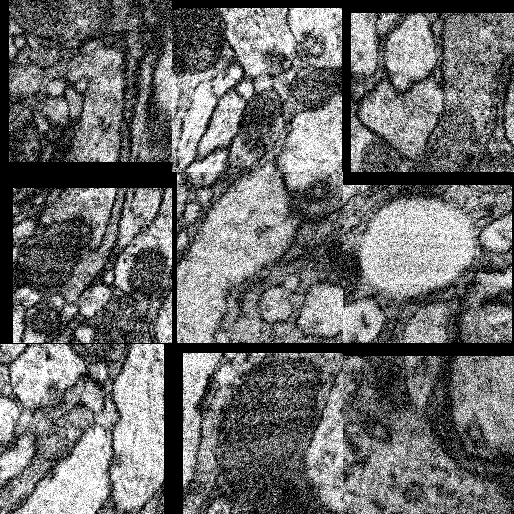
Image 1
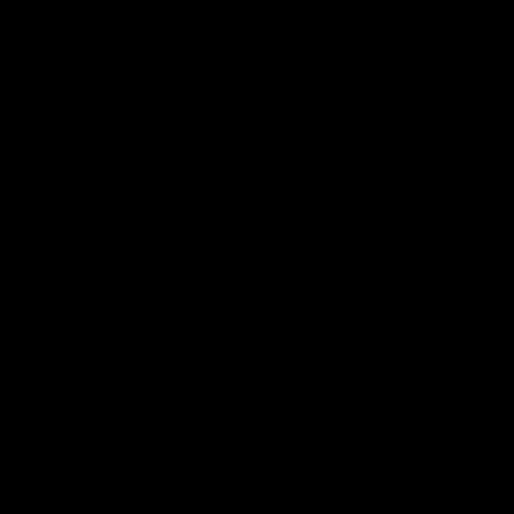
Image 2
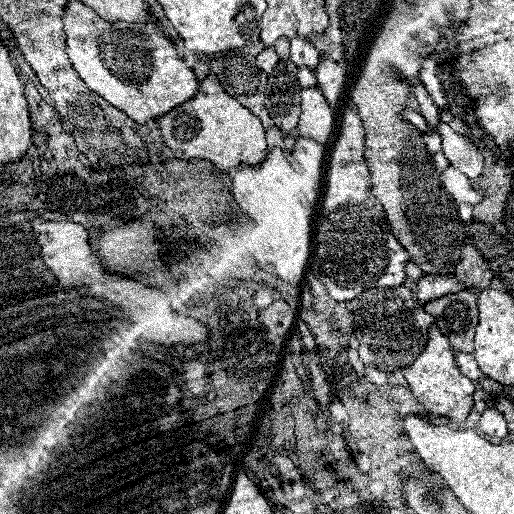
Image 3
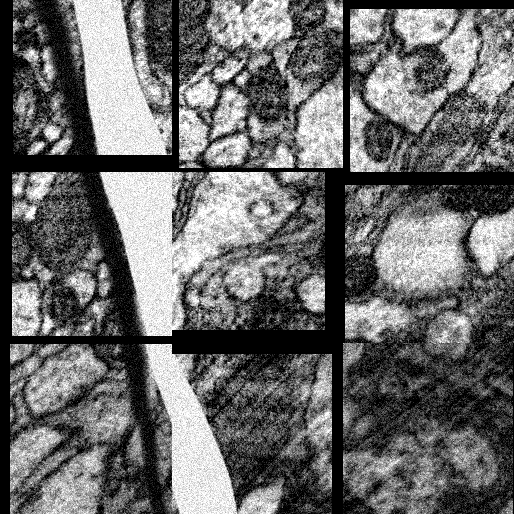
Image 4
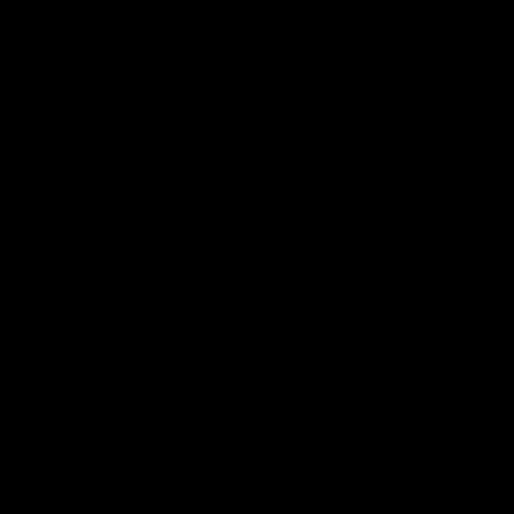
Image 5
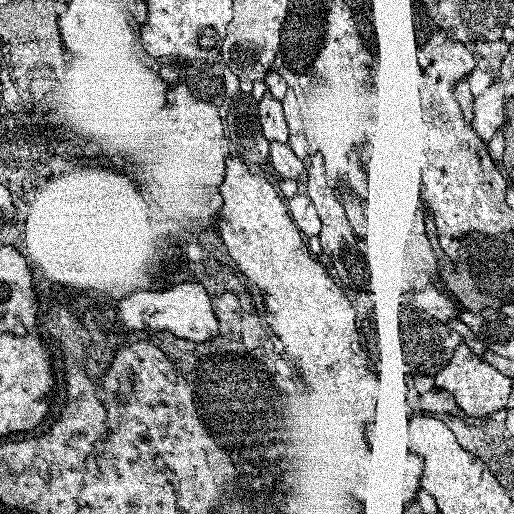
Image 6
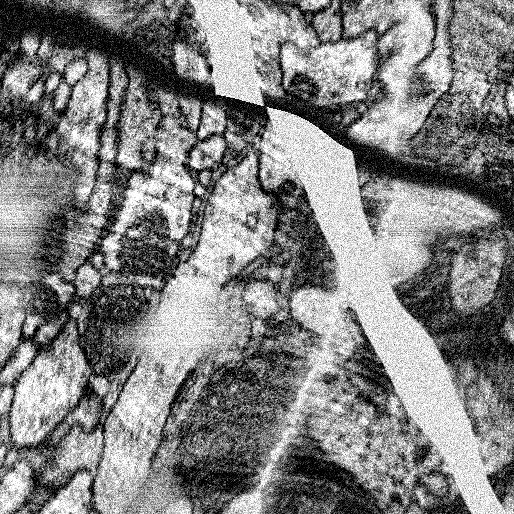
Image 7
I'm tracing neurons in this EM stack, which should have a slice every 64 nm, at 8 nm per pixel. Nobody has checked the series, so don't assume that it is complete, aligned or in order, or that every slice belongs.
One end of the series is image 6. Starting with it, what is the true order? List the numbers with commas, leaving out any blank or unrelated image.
6, 1, 7, 4, 3

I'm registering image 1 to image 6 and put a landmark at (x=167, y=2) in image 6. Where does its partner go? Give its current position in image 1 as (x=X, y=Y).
(x=356, y=23)

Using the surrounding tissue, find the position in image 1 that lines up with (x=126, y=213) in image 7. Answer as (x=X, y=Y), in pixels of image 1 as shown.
(x=135, y=235)

